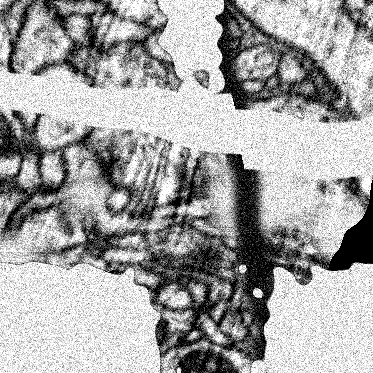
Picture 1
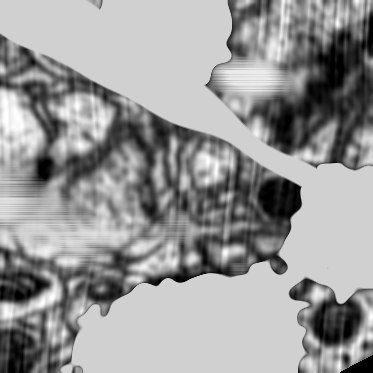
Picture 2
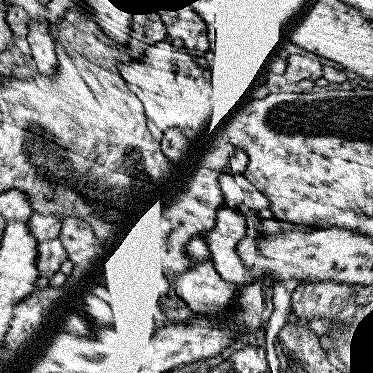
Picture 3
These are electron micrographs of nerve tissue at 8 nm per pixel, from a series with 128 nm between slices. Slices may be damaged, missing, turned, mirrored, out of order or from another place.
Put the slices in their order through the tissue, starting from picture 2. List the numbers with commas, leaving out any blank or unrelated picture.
2, 1, 3

